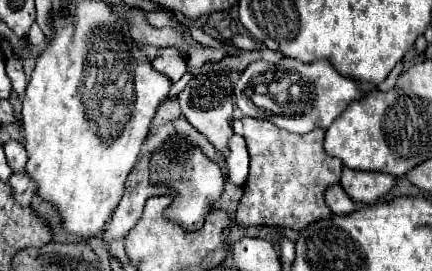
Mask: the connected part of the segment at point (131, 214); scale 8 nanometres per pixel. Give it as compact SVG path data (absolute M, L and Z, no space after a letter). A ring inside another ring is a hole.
M145 154L141 162L131 170L127 182L125 182L125 194L115 208L115 214L111 222L107 224L107 240L117 240L129 234L129 230L137 224L137 220L143 214L143 206L147 198L157 194L169 194L171 190L167 186L155 186L149 180L149 158L151 154Z

